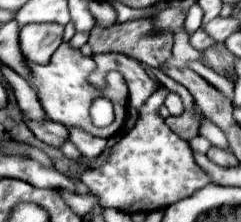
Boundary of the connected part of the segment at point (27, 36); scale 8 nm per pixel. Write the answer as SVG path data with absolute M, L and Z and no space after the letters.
M30 23L20 29L20 47L28 61L44 65L62 43L62 25Z

